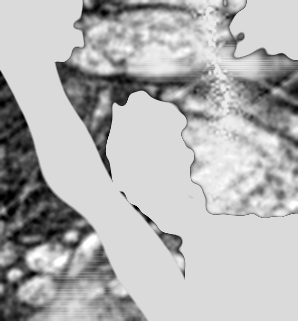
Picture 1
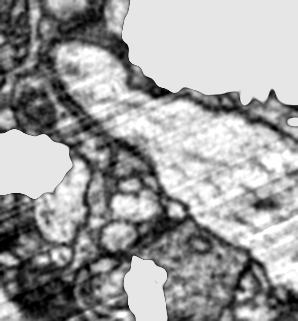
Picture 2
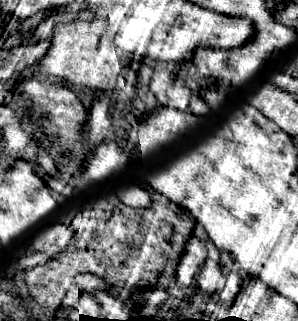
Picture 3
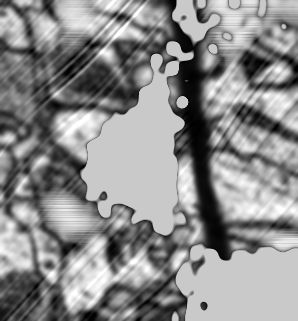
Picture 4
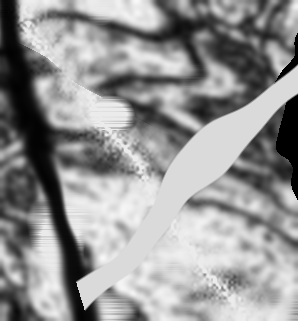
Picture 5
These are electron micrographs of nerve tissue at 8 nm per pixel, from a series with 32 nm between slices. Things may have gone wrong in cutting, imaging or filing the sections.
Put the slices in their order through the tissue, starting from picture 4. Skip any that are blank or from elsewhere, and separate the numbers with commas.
4, 5, 2, 3, 1

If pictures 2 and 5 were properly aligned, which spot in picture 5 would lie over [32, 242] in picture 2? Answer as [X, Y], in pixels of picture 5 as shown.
[23, 318]

